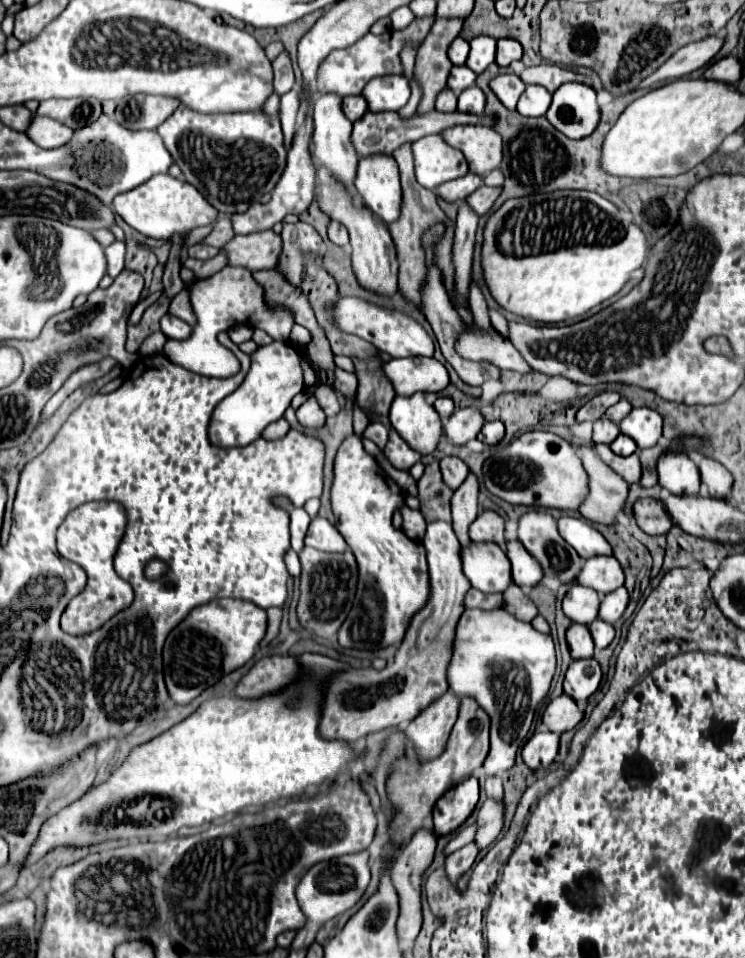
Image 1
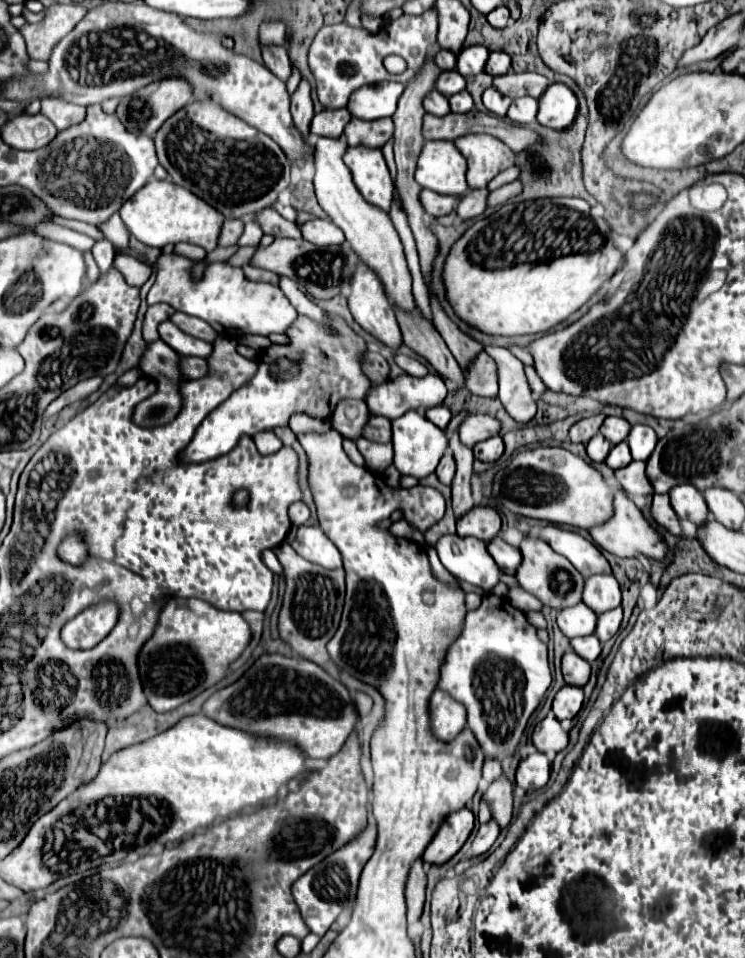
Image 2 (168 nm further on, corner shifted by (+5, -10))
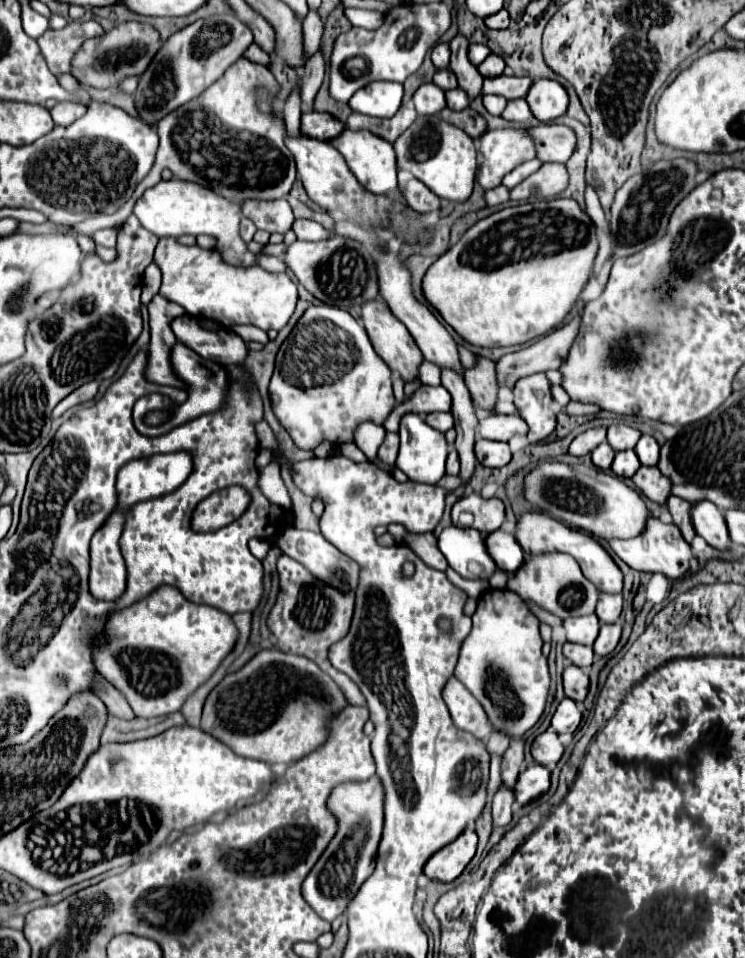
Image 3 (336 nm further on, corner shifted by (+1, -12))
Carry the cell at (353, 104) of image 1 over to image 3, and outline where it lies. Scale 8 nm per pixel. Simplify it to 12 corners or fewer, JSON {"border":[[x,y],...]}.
{"border":[[301,113],[301,133],[329,141],[343,123],[329,113]]}

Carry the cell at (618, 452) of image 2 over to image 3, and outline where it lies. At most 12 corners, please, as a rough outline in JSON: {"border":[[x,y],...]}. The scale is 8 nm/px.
{"border":[[635,451],[615,455],[611,469],[619,477],[633,477],[641,463]]}

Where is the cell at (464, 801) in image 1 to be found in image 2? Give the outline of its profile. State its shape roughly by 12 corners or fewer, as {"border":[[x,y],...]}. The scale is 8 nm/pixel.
{"border":[[469,807],[439,825],[423,859],[441,865],[467,841],[473,829]]}

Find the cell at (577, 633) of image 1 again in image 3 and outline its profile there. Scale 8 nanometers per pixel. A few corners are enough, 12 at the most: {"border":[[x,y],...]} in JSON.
{"border":[[575,665],[563,671],[565,697],[583,703],[589,677]]}

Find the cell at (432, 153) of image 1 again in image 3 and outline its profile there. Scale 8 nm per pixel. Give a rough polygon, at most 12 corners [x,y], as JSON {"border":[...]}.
{"border":[[439,115],[395,141],[397,167],[437,197],[467,201],[477,149]]}

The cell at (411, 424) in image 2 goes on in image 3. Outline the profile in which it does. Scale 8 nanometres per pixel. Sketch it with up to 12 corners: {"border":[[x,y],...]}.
{"border":[[417,413],[401,417],[397,467],[415,483],[445,475],[447,441]]}

